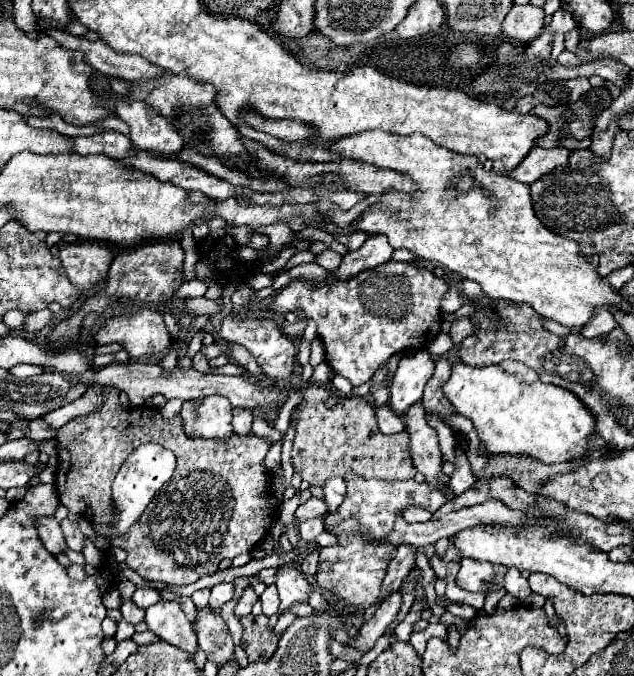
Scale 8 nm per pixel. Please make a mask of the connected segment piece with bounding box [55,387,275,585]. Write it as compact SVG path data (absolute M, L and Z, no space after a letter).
M105 389L105 403L101 411L97 411L95 415L77 417L57 431L59 469L55 489L59 493L59 501L69 509L69 513L83 515L85 519L95 523L111 523L112 483L117 475L117 469L139 445L159 443L175 453L177 469L169 483L165 483L165 487L147 505L147 511L141 515L135 527L131 527L131 531L127 531L125 535L111 537L111 545L127 551L125 563L143 579L161 581L169 585L189 585L207 573L217 573L217 565L221 559L229 555L251 553L267 537L275 521L275 513L267 503L267 495L271 491L271 475L263 467L263 457L267 455L269 443L257 439L253 433L247 437L233 435L227 443L215 443L213 439L191 439L183 431L181 417L165 421L157 409L143 407L139 411L125 411L121 405L115 405L115 401L119 401L119 389Z

